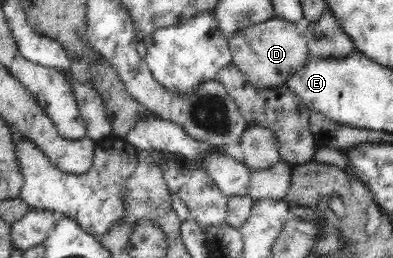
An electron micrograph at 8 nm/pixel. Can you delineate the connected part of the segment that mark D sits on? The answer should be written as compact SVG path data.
M277 16L241 29L228 38L228 47L233 64L245 74L245 80L257 89L274 89L285 85L288 78L310 57L308 42L297 31L296 23Z

